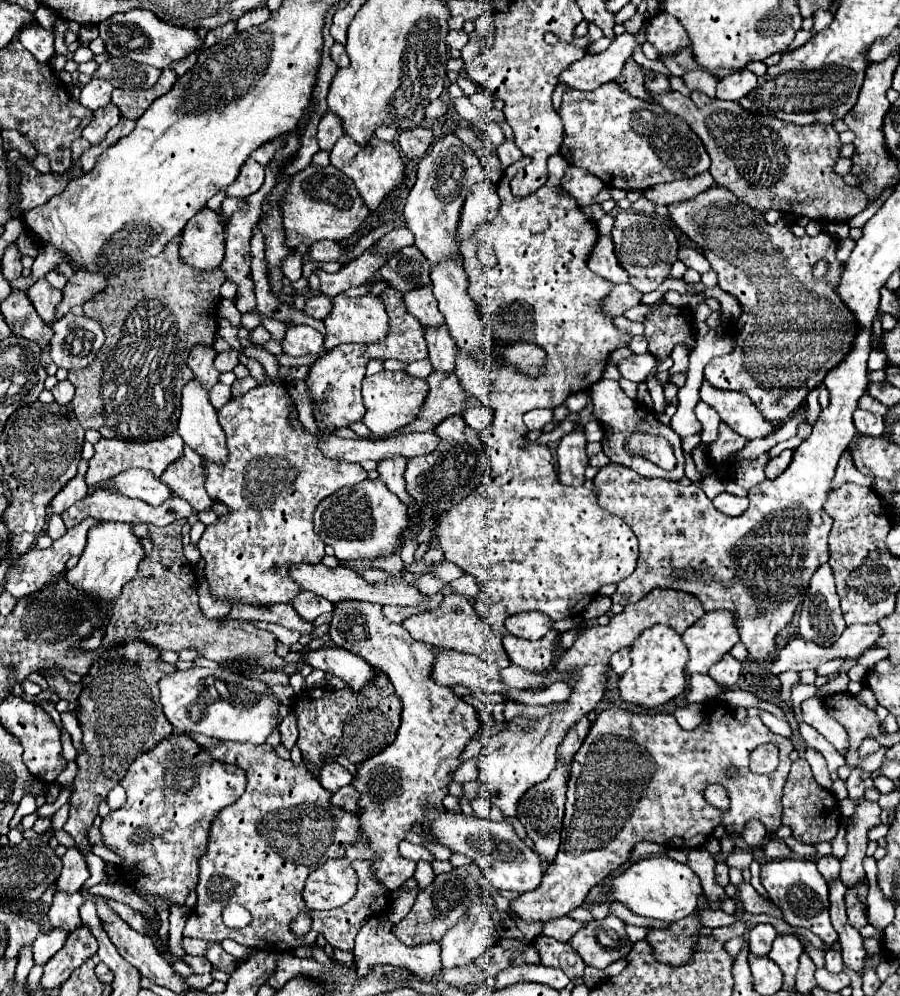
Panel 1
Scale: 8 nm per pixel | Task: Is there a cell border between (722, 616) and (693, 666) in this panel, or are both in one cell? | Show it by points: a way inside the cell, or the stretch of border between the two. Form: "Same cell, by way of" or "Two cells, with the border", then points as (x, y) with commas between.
Same cell, by way of (696, 657)

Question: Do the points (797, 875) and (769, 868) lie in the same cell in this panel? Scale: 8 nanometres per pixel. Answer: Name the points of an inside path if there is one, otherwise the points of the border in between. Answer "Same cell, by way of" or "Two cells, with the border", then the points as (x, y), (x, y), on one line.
Same cell, by way of (783, 877)

